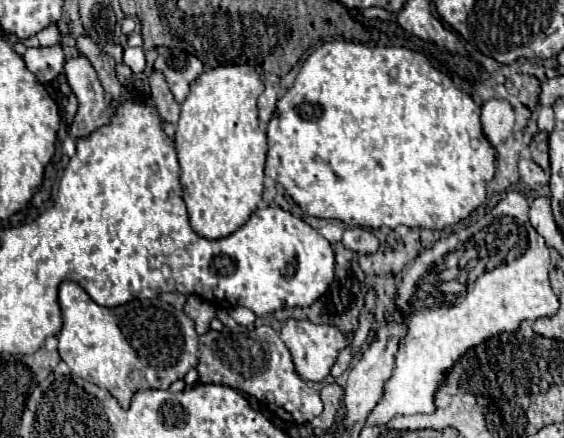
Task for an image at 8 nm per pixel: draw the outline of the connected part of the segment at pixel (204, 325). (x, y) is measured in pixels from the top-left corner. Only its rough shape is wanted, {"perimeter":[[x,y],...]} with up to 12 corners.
{"perimeter":[[187,295],[185,315],[195,321],[197,333],[209,331],[215,307],[199,295]]}

